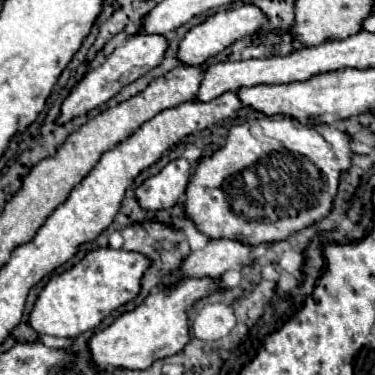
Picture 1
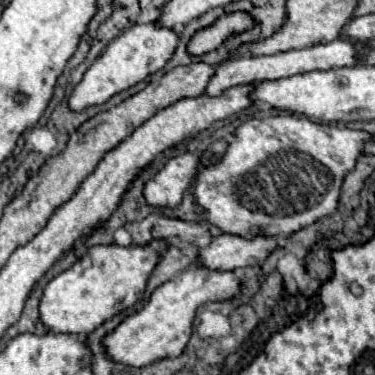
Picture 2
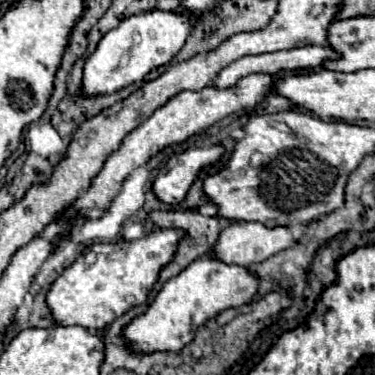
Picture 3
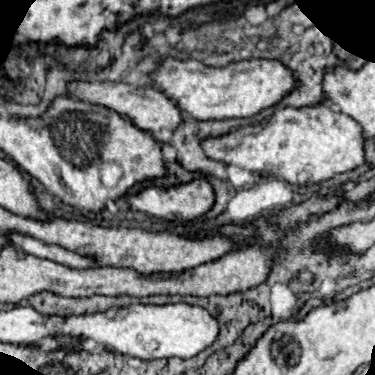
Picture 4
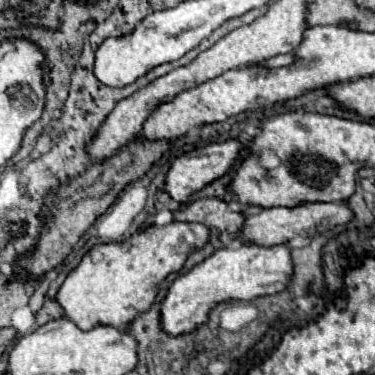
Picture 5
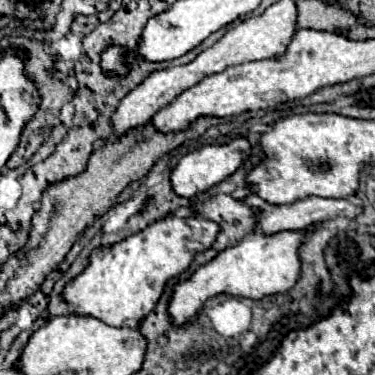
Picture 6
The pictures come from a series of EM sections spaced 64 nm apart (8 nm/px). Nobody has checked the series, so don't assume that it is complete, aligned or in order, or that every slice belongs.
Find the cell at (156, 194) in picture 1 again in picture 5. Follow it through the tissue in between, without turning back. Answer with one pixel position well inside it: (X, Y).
(193, 171)

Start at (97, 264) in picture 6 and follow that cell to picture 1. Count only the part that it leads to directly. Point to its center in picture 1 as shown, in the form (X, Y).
(74, 303)

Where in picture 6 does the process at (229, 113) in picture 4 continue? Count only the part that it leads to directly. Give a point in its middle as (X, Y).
(262, 266)

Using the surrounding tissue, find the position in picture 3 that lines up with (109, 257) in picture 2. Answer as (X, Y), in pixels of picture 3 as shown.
(111, 255)

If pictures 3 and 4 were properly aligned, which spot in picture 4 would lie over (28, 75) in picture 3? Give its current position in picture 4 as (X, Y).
(269, 361)

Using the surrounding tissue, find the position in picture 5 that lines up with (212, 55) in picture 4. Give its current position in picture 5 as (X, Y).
(234, 314)

